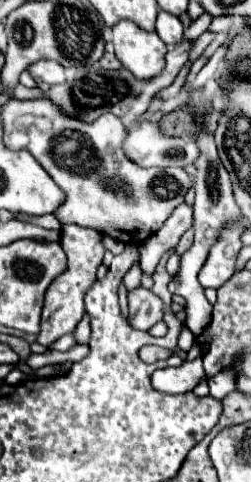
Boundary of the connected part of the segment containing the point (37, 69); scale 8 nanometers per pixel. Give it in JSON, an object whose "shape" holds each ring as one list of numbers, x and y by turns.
{"shape":[[36,61,34,65,28,65,26,71,32,73,32,77,36,81,44,81,48,85,52,85,52,83,64,83,66,81,64,67,58,65,56,61]]}

